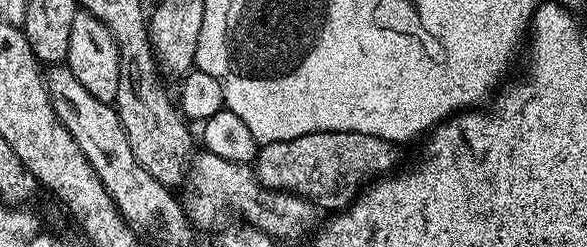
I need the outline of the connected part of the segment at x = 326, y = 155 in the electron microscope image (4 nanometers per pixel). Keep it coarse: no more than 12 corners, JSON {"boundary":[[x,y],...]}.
{"boundary":[[351,131],[260,146],[269,189],[344,211],[398,168],[394,142]]}

